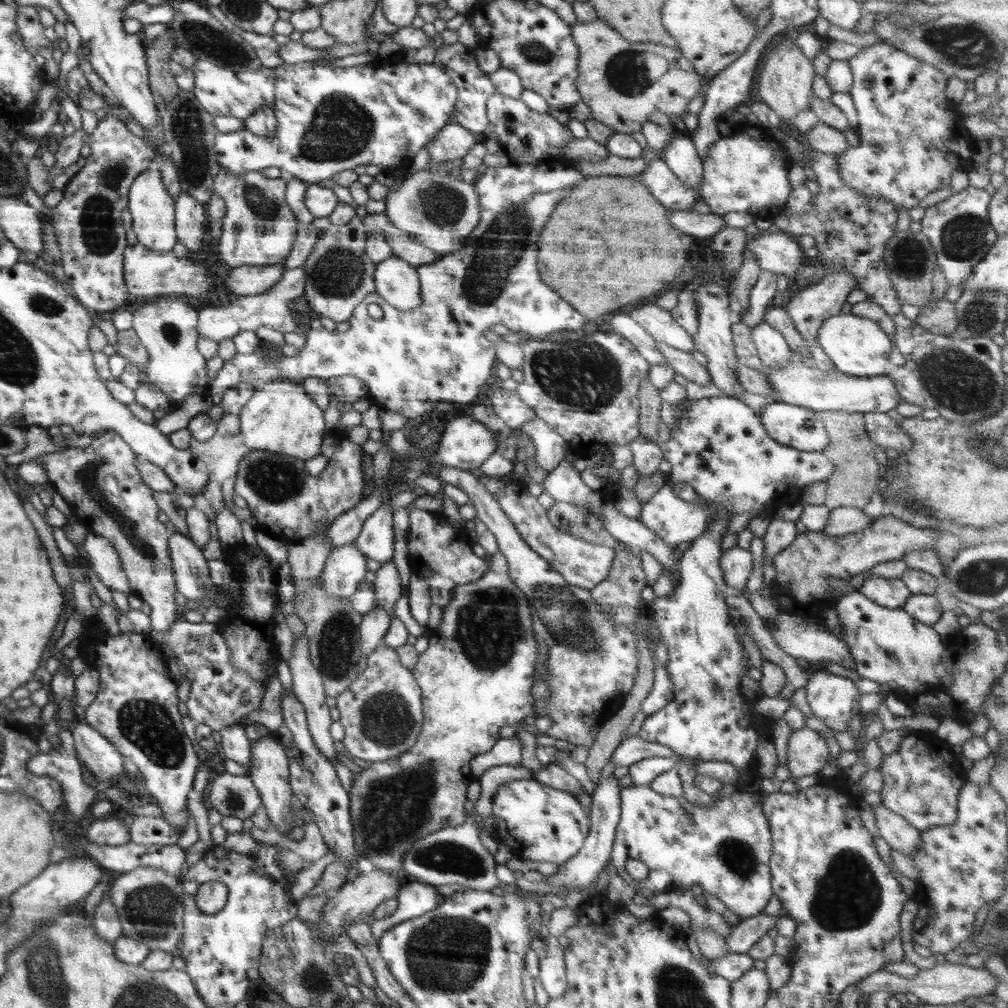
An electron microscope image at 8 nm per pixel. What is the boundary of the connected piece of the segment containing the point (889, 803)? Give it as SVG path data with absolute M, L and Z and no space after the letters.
M909 730L900 740L898 750L883 756L879 771L884 781L880 792L883 804L917 830L922 832L957 822L958 794L969 774L963 771L960 758L945 742Z

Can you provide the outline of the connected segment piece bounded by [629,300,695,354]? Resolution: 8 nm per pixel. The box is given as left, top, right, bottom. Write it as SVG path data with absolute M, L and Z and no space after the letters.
M654 300L642 302L638 306L640 308L634 308L629 315L646 329L652 339L690 354L695 350L692 336L682 326L678 326L670 311L658 307Z

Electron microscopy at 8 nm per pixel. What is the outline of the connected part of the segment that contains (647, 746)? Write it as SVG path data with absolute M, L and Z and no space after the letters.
M637 735L622 739L620 743L616 751L612 754L609 765L615 764L615 767L624 766L629 768L632 764L636 764L636 762L649 757L674 757L676 754L668 746L642 740Z

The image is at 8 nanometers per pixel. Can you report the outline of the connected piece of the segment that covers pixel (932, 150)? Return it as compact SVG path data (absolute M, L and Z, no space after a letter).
M877 43L871 46L864 46L860 49L858 55L854 55L853 58L846 60L851 66L853 74L853 83L850 87L849 93L855 104L858 115L857 132L859 134L860 143L854 148L848 148L841 155L838 155L838 173L840 173L840 179L846 182L846 185L858 189L862 195L880 195L882 199L886 199L887 202L892 202L895 207L904 207L906 210L918 207L917 205L931 192L940 190L950 185L952 180L952 174L956 170L971 169L972 155L976 152L977 140L962 122L964 115L957 107L957 103L948 99L946 96L946 86L948 84L948 76L944 74L938 67L930 63L926 63L914 55L906 53L889 43Z

